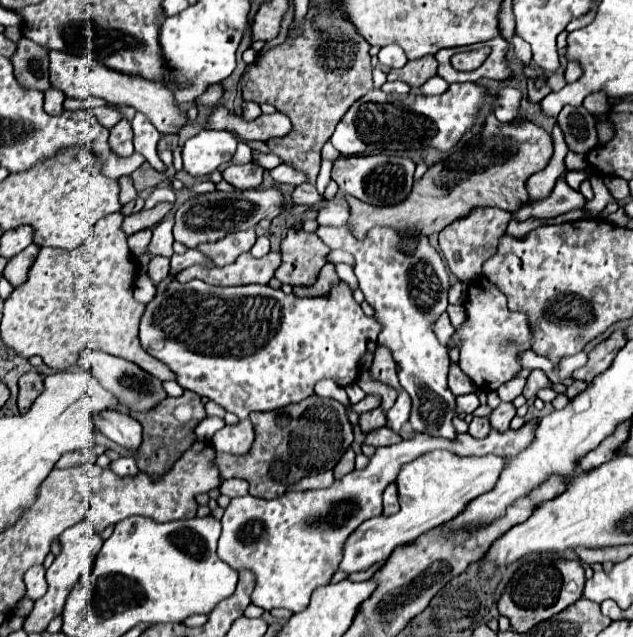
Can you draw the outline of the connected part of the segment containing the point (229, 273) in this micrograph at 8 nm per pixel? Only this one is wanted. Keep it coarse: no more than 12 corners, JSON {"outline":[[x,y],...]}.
{"outline":[[242,253],[232,265],[188,267],[180,281],[194,277],[208,285],[266,285],[280,265],[280,253]]}

